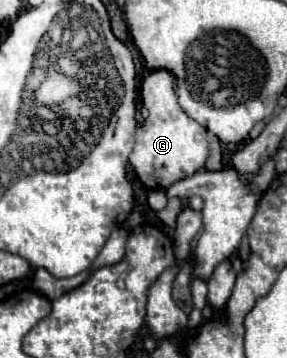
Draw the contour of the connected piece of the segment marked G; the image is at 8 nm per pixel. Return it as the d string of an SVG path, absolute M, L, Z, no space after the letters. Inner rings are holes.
M153 70L141 83L142 103L148 108L148 118L136 132L136 144L130 154L130 164L146 188L168 188L170 184L190 178L208 158L208 136L196 120L188 118L176 100L174 76L166 70Z

